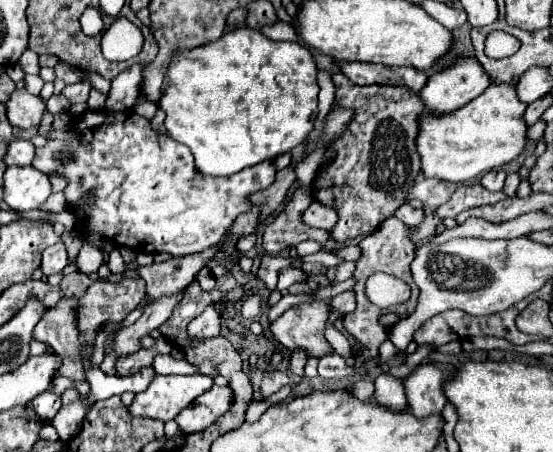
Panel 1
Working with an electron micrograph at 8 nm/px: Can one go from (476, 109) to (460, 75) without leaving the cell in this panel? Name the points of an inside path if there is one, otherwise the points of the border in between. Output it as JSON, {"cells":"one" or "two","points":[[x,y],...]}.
{"cells":"two","points":[[425,112],[435,116],[452,114],[459,108],[464,108],[477,96],[480,96],[492,83]]}

